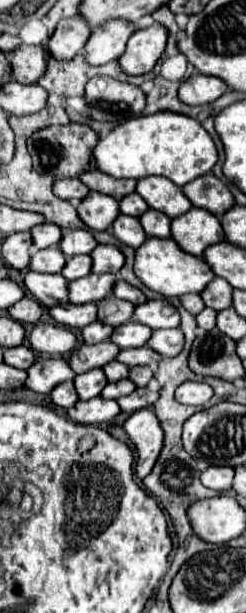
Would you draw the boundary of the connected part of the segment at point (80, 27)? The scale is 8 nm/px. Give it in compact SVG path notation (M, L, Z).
M82 17L62 19L54 31L54 35L48 39L48 53L58 61L70 61L78 55L78 51L84 49L84 43L90 37L90 27Z

